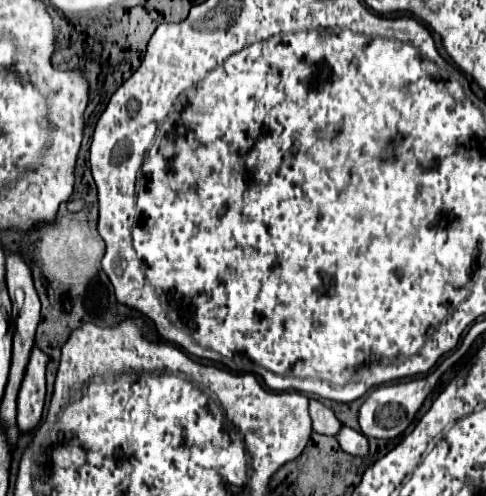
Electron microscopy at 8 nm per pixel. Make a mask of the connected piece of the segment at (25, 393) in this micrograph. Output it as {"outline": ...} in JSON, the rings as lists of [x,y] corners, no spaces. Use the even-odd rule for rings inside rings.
{"outline":[[[34,347],[18,393],[18,427],[22,433],[32,431],[42,419],[46,399],[44,371],[46,371],[46,355],[38,347]]]}

